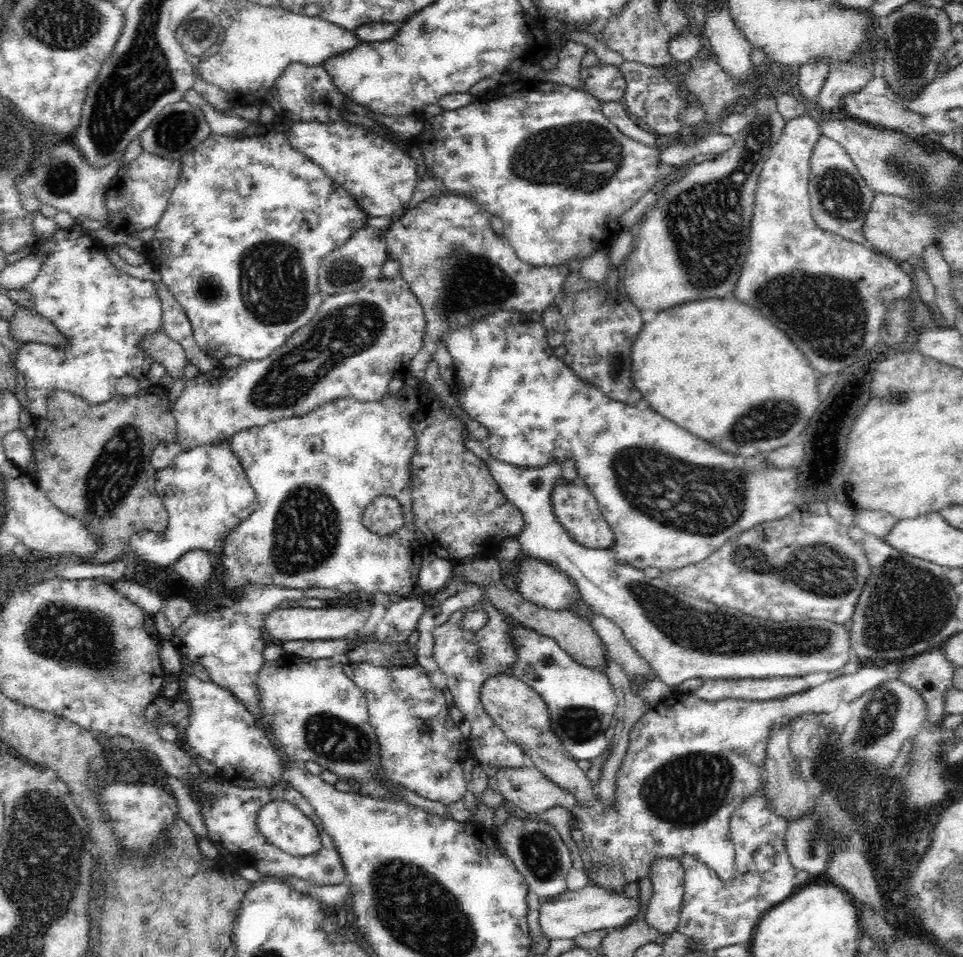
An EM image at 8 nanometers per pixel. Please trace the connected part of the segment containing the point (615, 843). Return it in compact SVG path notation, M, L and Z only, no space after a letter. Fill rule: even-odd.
M890 662L888 665L883 665L879 668L860 668L854 674L842 676L839 678L832 678L826 680L823 684L815 686L806 692L799 692L798 694L784 697L781 699L772 699L769 701L756 700L736 700L726 698L726 700L716 700L716 702L706 702L701 698L695 696L695 693L675 693L671 694L666 700L654 705L646 714L643 714L632 727L629 732L629 750L622 760L622 766L616 772L616 804L614 808L606 808L601 804L601 800L594 800L590 806L576 806L571 810L571 837L579 848L579 854L583 860L583 865L589 876L590 885L596 885L604 889L619 890L631 882L637 882L641 878L649 874L649 868L652 861L660 857L676 857L680 858L684 855L690 855L704 863L711 868L718 878L726 880L730 883L730 878L736 876L734 871L735 862L735 848L730 836L730 816L732 812L752 794L756 794L756 790L760 788L762 780L765 778L766 772L763 764L766 760L767 745L769 744L770 732L772 728L780 726L780 724L787 724L790 718L796 718L800 714L818 714L818 712L832 712L841 704L848 704L856 700L863 692L869 691L871 688L886 682L886 680L900 680L900 671L898 671L898 664Z

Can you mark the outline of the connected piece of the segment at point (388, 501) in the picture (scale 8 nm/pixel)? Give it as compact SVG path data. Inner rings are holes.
M391 496L374 498L361 516L362 526L380 536L400 530L404 521L401 504Z

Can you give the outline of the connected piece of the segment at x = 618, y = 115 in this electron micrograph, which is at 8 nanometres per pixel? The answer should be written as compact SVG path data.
M600 102L600 110L603 115L614 124L622 134L632 138L636 142L642 143L648 147L656 147L660 144L656 135L646 132L646 130L638 127L632 119L628 117L624 105L619 102Z

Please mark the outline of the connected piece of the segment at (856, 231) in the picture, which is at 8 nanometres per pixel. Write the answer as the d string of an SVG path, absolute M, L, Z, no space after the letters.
M821 135L812 152L809 176L811 215L818 228L863 244L863 218L867 215L874 198L868 187L869 184L860 176L846 150L832 138Z

